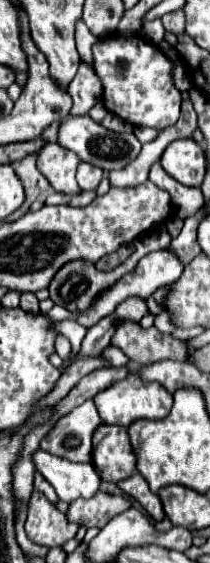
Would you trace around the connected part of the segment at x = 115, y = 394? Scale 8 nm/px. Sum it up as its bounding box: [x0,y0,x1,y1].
[93,371,173,427]

